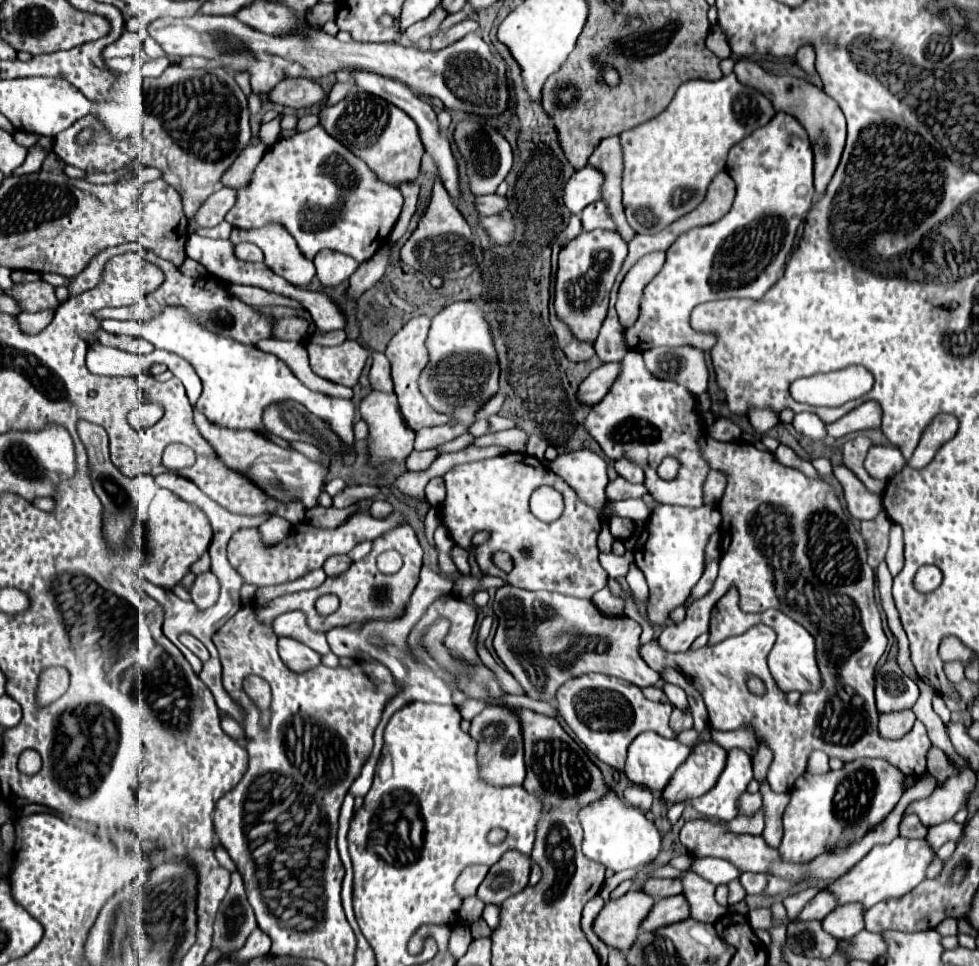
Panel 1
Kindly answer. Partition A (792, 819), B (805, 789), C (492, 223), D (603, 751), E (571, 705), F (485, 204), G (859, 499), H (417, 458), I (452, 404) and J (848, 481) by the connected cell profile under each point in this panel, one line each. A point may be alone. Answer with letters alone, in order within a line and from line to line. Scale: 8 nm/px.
A B
C
D E
F
G J
H
I

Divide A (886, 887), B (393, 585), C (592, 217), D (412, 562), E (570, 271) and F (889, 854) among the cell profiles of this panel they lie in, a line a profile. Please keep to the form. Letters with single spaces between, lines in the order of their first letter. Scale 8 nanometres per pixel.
A F
B D
C
E

